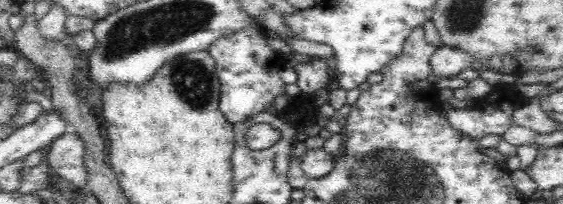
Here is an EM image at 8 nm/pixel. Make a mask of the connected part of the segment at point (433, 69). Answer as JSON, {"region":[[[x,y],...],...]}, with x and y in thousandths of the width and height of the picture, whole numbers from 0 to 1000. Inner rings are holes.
{"region":[[[789,225],[773,240],[762,304],[764,358],[782,368],[782,377],[790,377],[790,387],[810,377],[817,348],[838,333],[838,319],[840,289],[831,275],[831,260],[817,240]]]}

